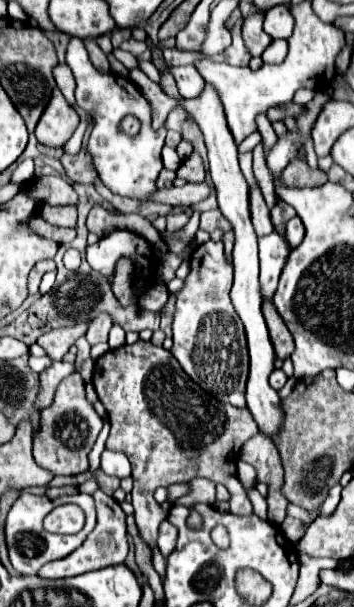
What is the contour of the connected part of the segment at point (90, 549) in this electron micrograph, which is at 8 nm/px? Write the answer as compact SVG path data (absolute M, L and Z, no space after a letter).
M101 490L93 492L93 500L95 500L95 508L97 508L97 524L95 524L93 532L85 538L85 542L81 544L81 548L77 548L77 552L71 552L69 556L65 556L61 560L45 564L39 572L41 578L69 578L69 576L79 576L79 574L85 574L91 570L101 570L101 568L117 566L117 564L125 562L127 552L129 552L129 542L127 542L127 530L125 530L125 514L123 514L119 502Z

